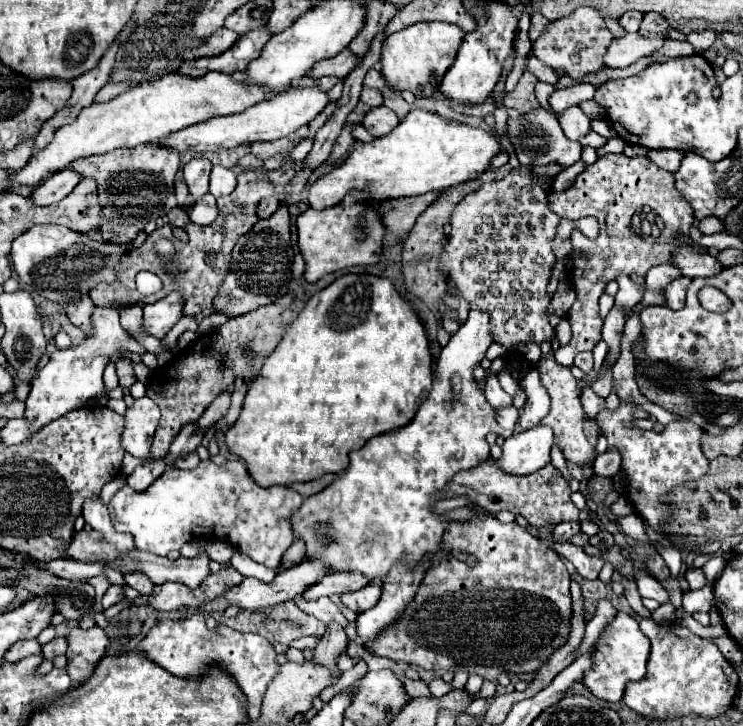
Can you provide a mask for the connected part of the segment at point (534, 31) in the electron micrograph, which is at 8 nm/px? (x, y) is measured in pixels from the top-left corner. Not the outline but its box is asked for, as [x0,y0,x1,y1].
[530,15,546,39]

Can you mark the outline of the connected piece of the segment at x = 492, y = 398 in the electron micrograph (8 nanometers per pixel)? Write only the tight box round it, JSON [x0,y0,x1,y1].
[486,375,512,409]

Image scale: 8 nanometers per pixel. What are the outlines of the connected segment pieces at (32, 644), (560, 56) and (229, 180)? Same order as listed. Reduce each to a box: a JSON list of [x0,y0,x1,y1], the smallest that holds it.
[[4,639,40,663],[532,7,612,81],[210,165,236,197]]

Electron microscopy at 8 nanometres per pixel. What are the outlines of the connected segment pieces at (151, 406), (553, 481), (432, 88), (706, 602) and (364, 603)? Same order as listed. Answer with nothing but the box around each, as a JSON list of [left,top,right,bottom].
[[122,397,160,459],[442,463,578,527],[382,23,464,99],[684,585,712,613],[340,583,382,613]]

